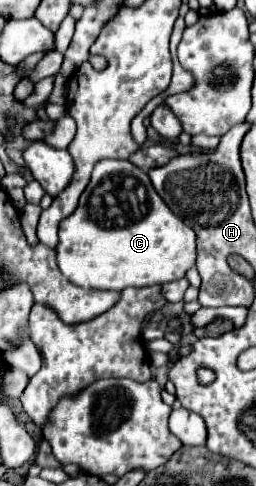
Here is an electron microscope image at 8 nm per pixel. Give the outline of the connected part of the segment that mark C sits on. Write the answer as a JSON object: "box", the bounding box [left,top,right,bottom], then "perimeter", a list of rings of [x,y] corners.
{"box":[56,160,196,292],"perimeter":[[[102,160],[78,208],[60,222],[56,262],[60,272],[82,288],[120,292],[128,286],[166,284],[184,278],[196,264],[196,234],[172,214],[144,170],[128,160]]]}

